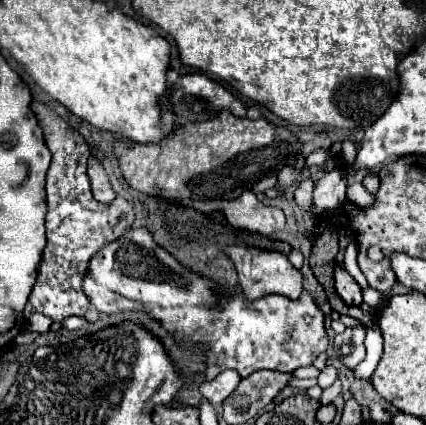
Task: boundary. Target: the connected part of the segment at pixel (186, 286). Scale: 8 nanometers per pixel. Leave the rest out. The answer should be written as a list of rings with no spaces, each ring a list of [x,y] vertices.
[[[130,228],[116,242],[106,244],[102,252],[98,252],[88,266],[84,276],[84,294],[90,304],[102,314],[120,314],[126,310],[146,312],[150,318],[158,320],[164,330],[174,336],[174,342],[186,350],[194,350],[196,346],[206,350],[206,382],[214,380],[224,370],[236,370],[240,378],[246,378],[258,370],[278,370],[278,372],[294,372],[300,366],[310,366],[318,354],[322,354],[328,346],[324,316],[316,306],[316,300],[302,292],[300,300],[290,300],[286,296],[268,294],[250,304],[244,294],[224,294],[214,278],[206,278],[182,262],[178,262],[166,248],[154,242],[148,228]]]

